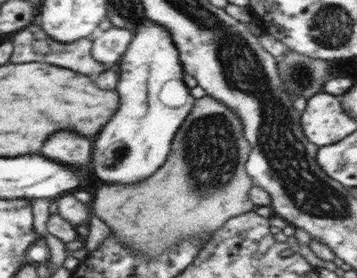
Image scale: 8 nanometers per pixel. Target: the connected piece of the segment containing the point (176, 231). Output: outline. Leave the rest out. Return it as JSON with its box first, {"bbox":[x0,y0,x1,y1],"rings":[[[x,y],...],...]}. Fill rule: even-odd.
{"bbox":[89,95,256,257],"rings":[[[207,95],[195,99],[187,123],[174,136],[171,159],[167,159],[167,167],[155,179],[131,185],[103,183],[89,202],[91,212],[107,225],[113,237],[129,245],[125,249],[143,251],[143,257],[161,255],[183,239],[213,234],[230,218],[256,208],[249,198],[254,181],[243,169],[245,157],[250,155],[250,144],[243,136],[241,121],[231,109]],[[149,241],[153,241],[153,247]]]}

